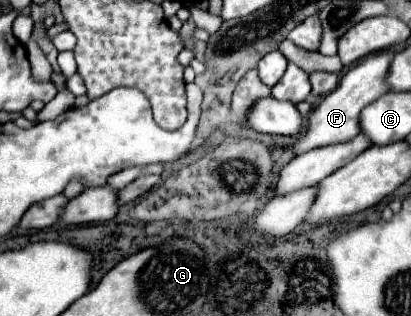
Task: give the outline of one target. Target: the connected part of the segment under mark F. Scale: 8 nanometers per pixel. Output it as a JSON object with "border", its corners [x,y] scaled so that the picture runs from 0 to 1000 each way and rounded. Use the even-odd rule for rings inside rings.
{"border":[[[910,168],[895,174],[891,187],[876,187],[876,199],[866,199],[847,231],[832,237],[822,275],[798,294],[759,351],[749,370],[749,408],[740,421],[730,421],[715,446],[715,491],[735,491],[754,472],[769,465],[788,465],[788,459],[808,459],[808,453],[842,453],[852,440],[861,440],[876,415],[871,415],[871,364],[876,351],[905,326],[910,313],[920,313],[925,301],[934,301],[944,288],[934,244],[939,225],[949,212],[959,168]]]}

